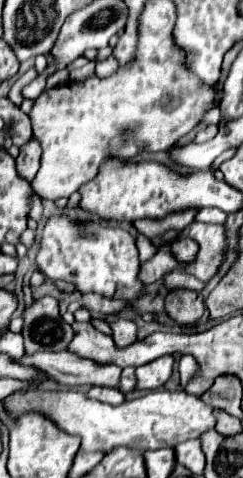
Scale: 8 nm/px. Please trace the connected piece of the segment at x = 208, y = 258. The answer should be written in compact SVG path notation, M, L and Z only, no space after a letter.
M194 221L188 225L182 235L198 241L198 261L194 265L186 265L188 273L194 273L200 281L208 283L224 263L226 253L226 227L224 225L212 225L212 223L200 223Z

